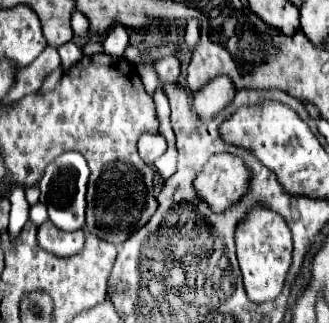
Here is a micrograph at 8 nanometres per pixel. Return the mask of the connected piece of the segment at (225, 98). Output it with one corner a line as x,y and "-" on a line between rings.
217,76
199,90
191,92
193,108
197,110
203,122
209,122
213,114
218,114
223,106
227,106
233,100
235,92
235,84
229,76

